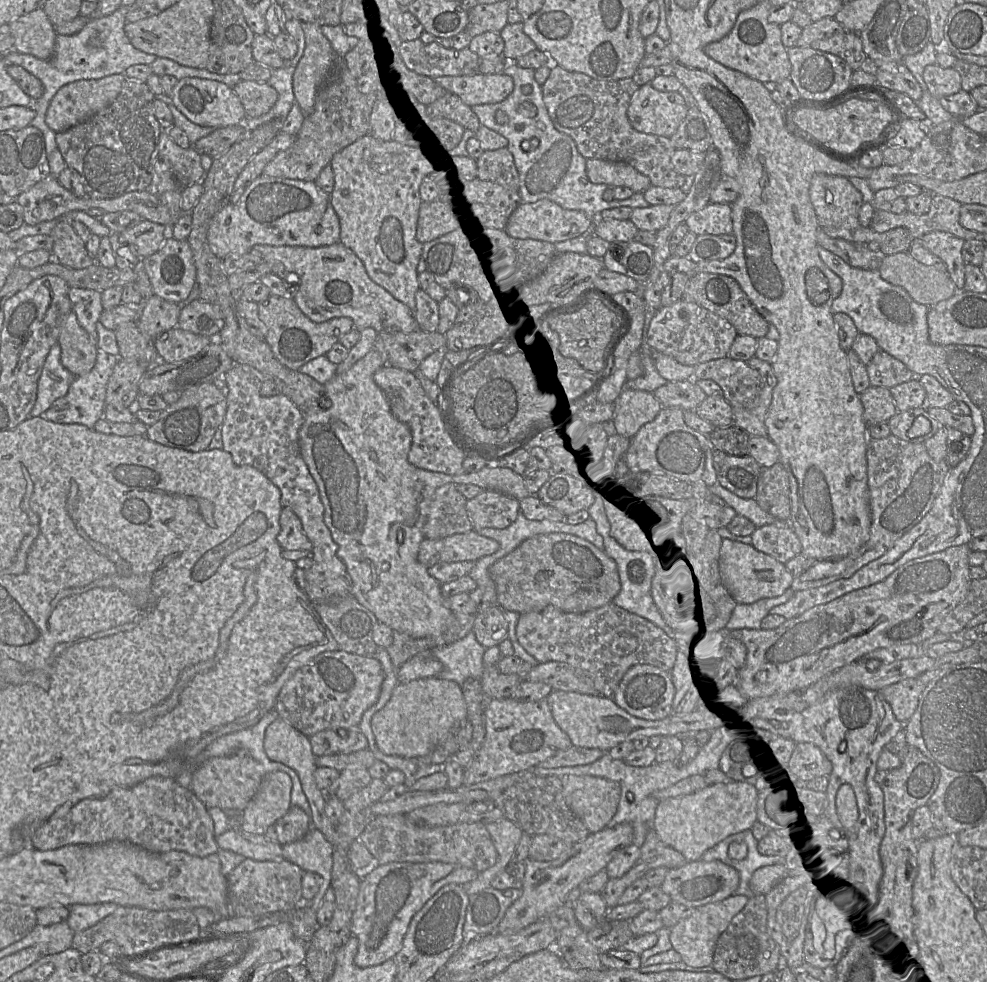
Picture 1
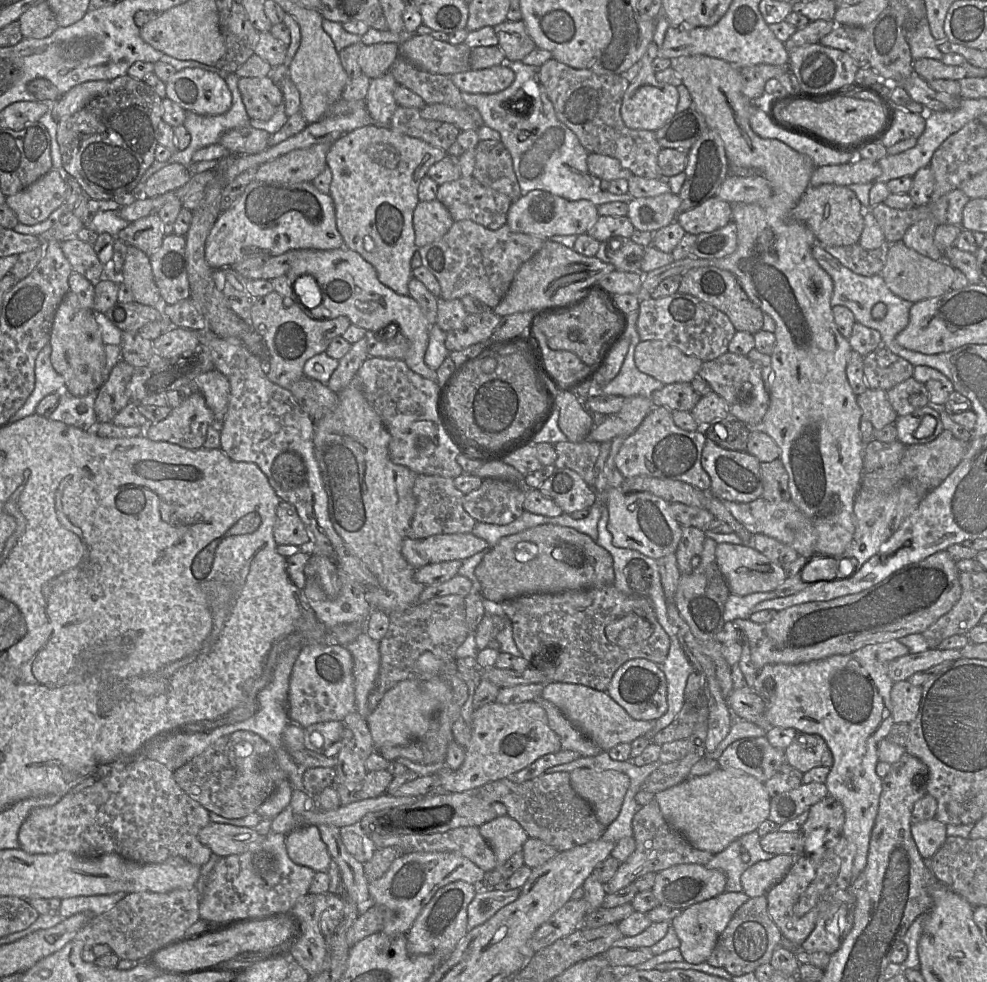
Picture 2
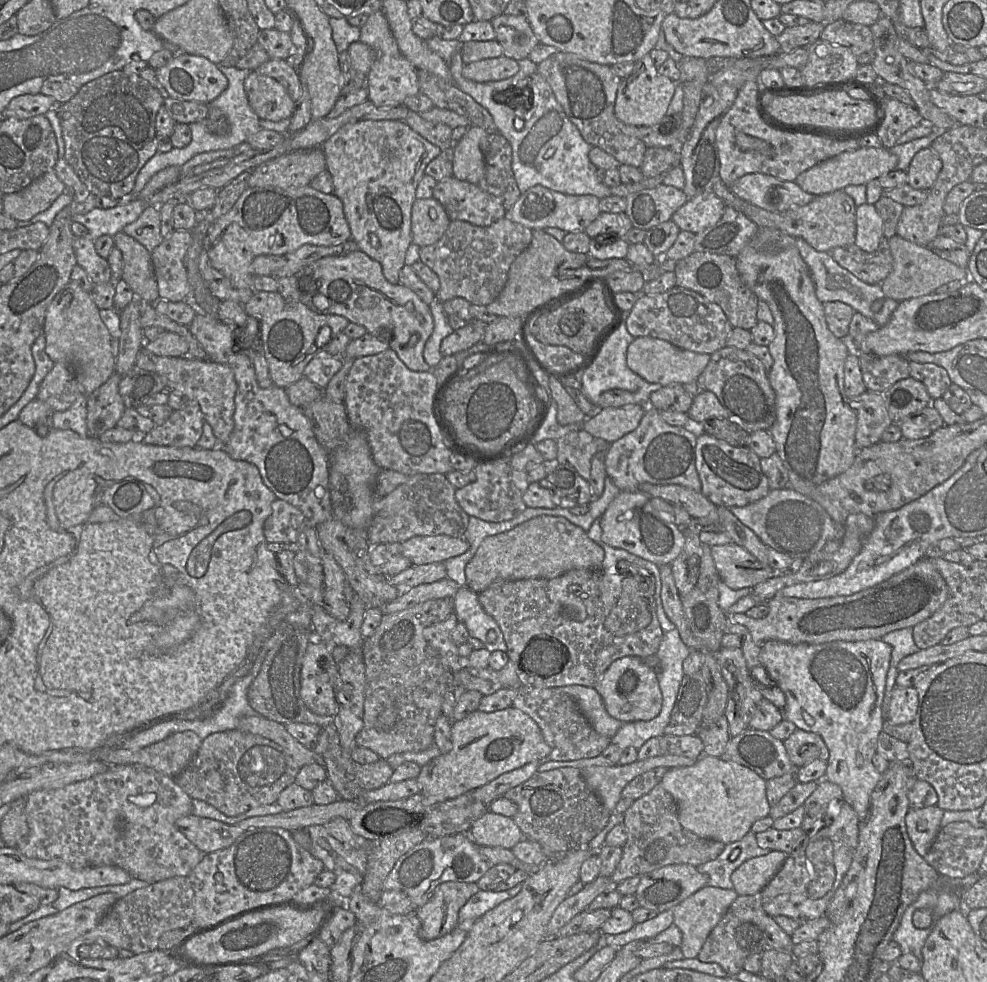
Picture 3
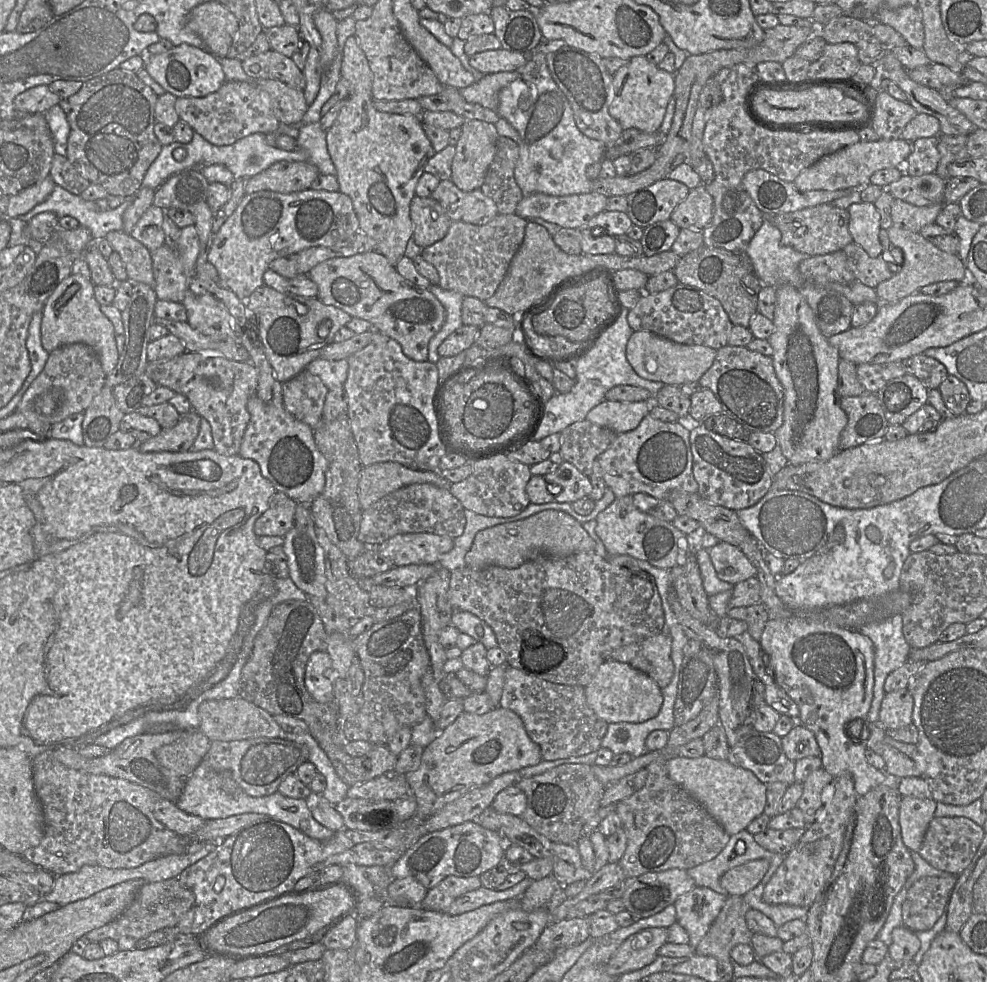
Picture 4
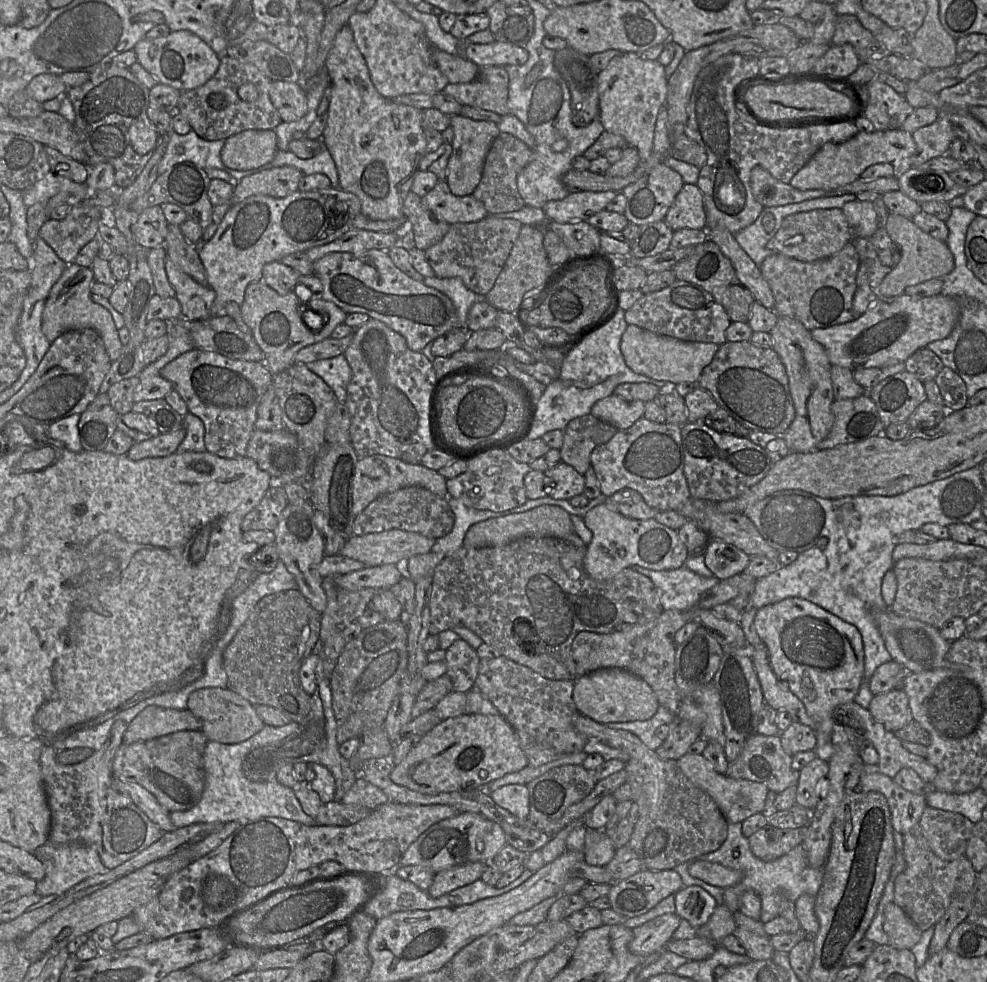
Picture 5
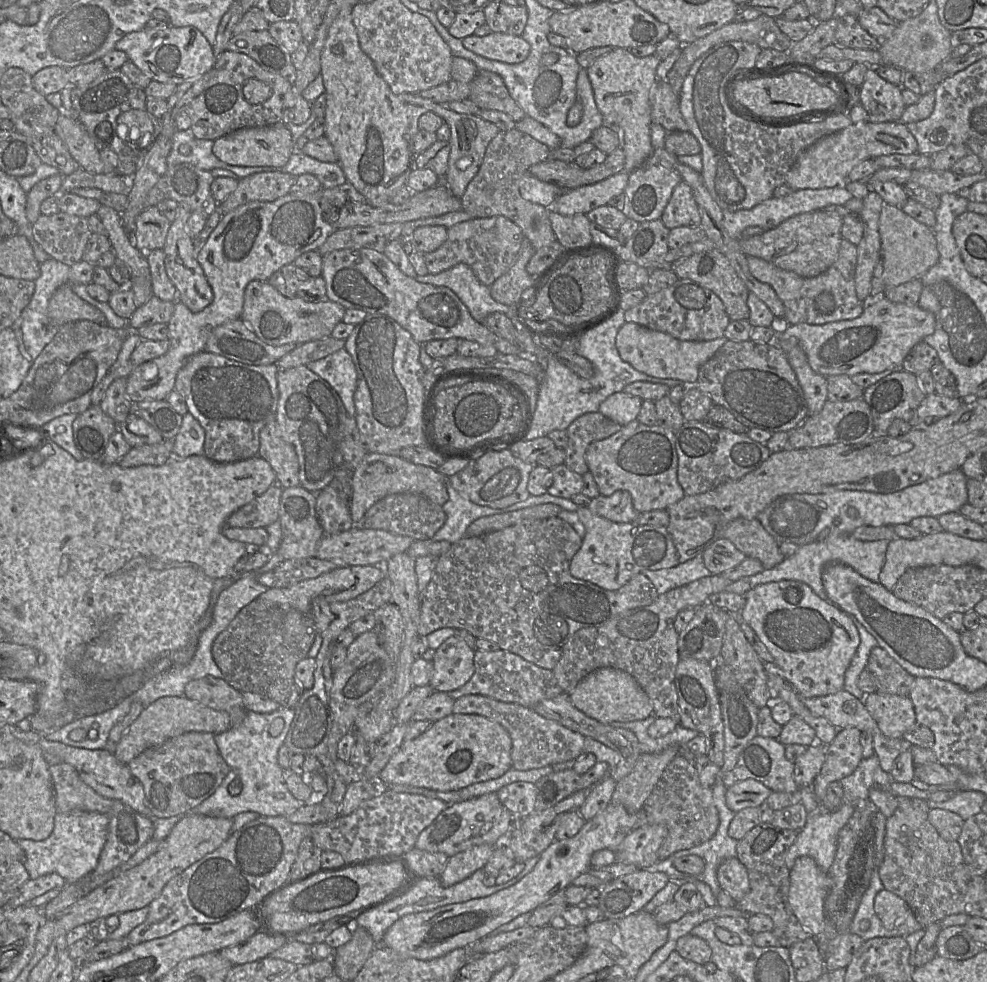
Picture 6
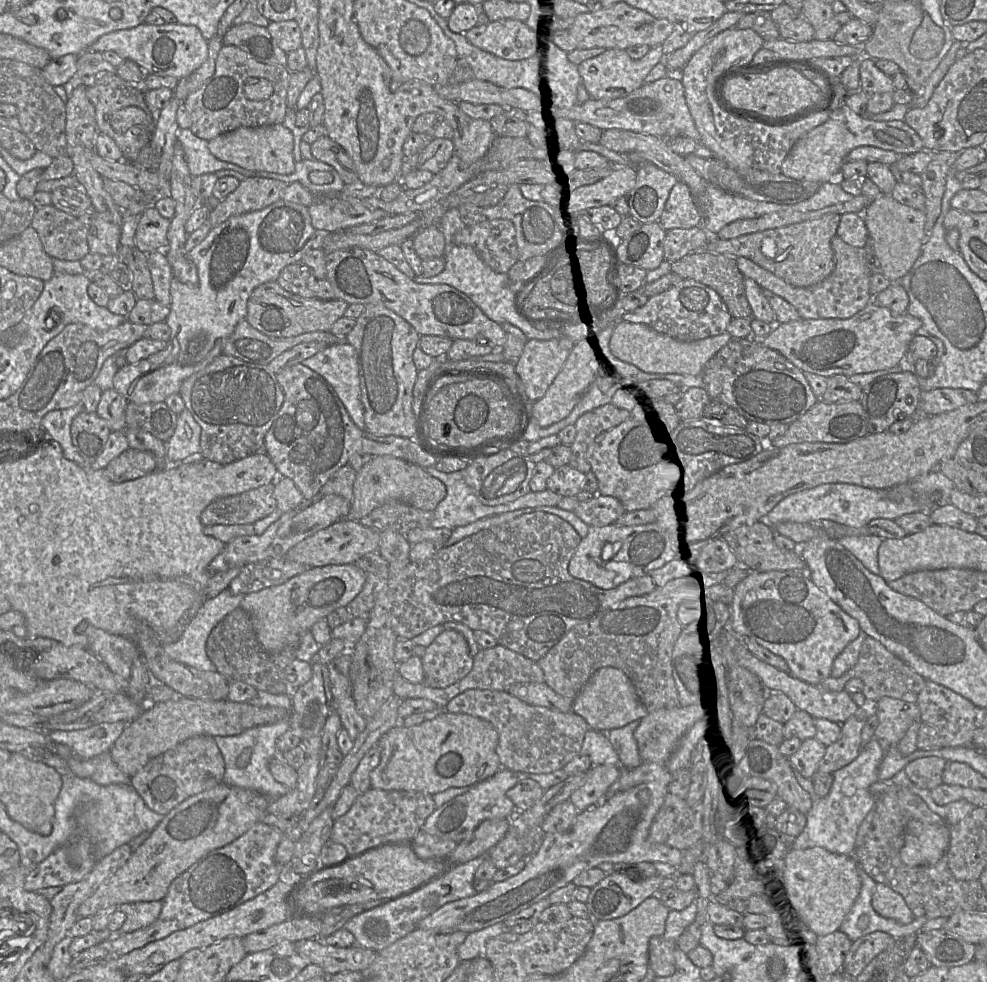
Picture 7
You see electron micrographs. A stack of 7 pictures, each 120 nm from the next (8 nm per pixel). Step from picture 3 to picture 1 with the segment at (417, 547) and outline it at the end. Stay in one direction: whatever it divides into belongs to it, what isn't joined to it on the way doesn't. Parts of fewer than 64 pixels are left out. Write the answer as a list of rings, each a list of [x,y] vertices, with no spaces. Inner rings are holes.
[[[471,530],[466,533],[454,534],[443,539],[440,555],[442,562],[477,561],[491,555],[499,549],[499,543],[491,538]]]

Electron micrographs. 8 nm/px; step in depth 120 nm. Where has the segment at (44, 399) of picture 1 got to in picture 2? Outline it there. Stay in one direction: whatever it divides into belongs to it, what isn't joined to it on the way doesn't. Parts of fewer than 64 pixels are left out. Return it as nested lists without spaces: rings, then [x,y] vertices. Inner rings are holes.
[[[46,344],[39,352],[35,363],[35,388],[25,404],[11,417],[14,423],[35,414],[38,403],[47,395],[60,393],[65,389],[64,378],[53,368],[50,355],[51,345]]]

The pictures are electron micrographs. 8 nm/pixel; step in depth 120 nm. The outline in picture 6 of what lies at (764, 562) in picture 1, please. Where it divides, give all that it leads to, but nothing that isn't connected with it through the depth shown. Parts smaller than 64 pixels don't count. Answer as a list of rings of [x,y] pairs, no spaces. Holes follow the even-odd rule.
[[[724,537],[717,539],[707,547],[702,557],[705,567],[712,575],[720,575],[739,565],[746,558],[730,540]]]

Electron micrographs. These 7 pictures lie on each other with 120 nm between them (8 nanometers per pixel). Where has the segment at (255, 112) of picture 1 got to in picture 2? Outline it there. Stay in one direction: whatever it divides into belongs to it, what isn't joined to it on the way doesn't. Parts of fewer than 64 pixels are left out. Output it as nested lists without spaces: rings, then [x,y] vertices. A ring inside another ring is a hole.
[[[268,76],[240,78],[238,89],[247,114],[253,120],[270,120],[284,102],[279,85]]]

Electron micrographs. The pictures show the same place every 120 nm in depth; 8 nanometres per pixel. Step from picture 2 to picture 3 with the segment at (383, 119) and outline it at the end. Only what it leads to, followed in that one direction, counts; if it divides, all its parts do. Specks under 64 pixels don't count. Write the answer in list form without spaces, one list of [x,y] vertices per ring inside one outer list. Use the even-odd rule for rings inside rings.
[[[382,10],[368,16],[366,23],[360,28],[359,41],[378,52],[378,58],[372,64],[366,76],[368,99],[374,105],[377,107],[402,105],[407,97],[420,93],[418,69],[401,54]]]

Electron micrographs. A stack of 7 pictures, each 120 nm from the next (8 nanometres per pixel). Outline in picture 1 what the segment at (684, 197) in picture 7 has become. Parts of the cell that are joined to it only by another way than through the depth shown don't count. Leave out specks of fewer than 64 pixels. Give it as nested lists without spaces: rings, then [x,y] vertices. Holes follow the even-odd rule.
[[[709,203],[690,214],[684,224],[696,236],[732,234],[731,205]]]

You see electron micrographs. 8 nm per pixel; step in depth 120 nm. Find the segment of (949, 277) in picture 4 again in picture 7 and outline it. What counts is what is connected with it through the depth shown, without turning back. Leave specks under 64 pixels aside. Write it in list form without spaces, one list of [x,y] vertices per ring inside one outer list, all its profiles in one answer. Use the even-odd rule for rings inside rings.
[[[882,194],[869,202],[862,216],[872,242],[874,270],[879,270],[892,283],[899,283],[919,258],[926,241],[925,211],[901,204],[889,194]]]

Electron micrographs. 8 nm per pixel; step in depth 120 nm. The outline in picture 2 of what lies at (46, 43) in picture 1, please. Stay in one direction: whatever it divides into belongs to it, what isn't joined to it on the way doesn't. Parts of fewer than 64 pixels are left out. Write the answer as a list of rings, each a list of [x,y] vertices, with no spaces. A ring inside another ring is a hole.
[[[42,1],[26,10],[20,16],[19,23],[24,38],[43,38],[59,27],[47,1]]]

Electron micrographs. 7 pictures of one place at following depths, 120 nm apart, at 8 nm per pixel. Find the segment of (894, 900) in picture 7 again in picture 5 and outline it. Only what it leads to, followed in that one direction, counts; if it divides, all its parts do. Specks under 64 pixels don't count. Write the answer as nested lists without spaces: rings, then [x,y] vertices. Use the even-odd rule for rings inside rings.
[[[894,901],[885,906],[883,929],[889,944],[899,950],[911,950],[923,933]]]

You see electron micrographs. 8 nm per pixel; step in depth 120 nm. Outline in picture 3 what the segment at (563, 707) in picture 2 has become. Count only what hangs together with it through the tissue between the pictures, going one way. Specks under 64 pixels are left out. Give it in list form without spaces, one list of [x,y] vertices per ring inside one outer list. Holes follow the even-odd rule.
[[[574,684],[562,686],[560,689],[576,702],[583,716],[600,735],[611,739],[626,723],[609,715],[601,695],[595,688]]]

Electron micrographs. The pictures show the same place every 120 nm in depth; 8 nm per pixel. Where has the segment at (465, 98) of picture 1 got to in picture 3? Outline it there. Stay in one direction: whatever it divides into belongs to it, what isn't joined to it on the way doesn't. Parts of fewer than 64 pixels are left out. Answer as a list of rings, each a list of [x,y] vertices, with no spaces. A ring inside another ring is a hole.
[[[501,55],[464,65],[462,76],[475,82],[499,81],[514,76],[519,71],[518,61]]]

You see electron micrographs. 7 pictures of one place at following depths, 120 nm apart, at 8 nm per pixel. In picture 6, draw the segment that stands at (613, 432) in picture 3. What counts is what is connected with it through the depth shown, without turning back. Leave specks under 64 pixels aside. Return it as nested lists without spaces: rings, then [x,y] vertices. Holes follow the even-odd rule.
[[[624,391],[608,396],[599,407],[599,412],[621,426],[637,419],[642,399]]]

